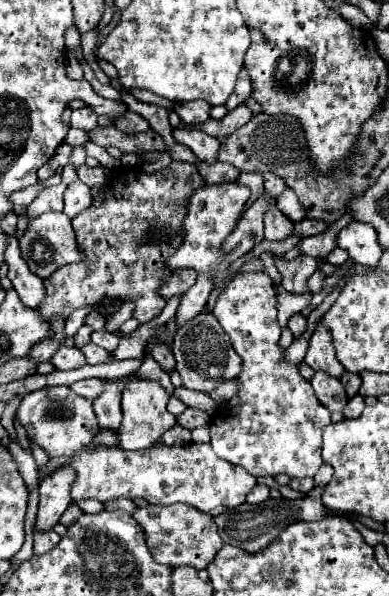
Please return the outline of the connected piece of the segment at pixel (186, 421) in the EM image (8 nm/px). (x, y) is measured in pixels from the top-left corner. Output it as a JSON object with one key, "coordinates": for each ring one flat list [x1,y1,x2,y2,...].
{"coordinates":[[185,409,179,417,177,417,177,423,189,431,197,429,197,427,209,427,211,423,211,417,199,409]]}

